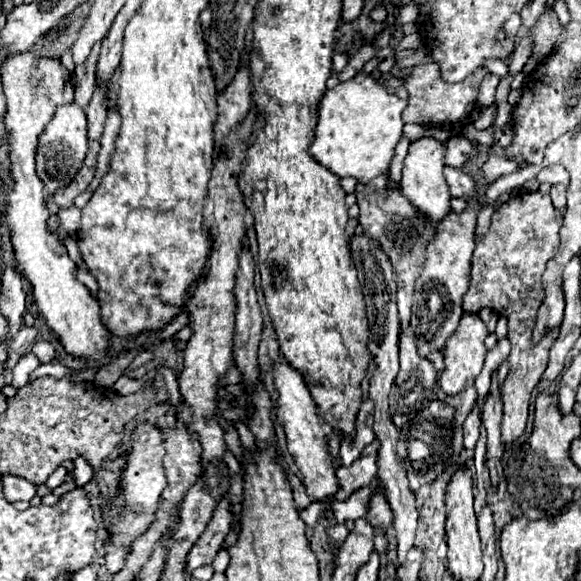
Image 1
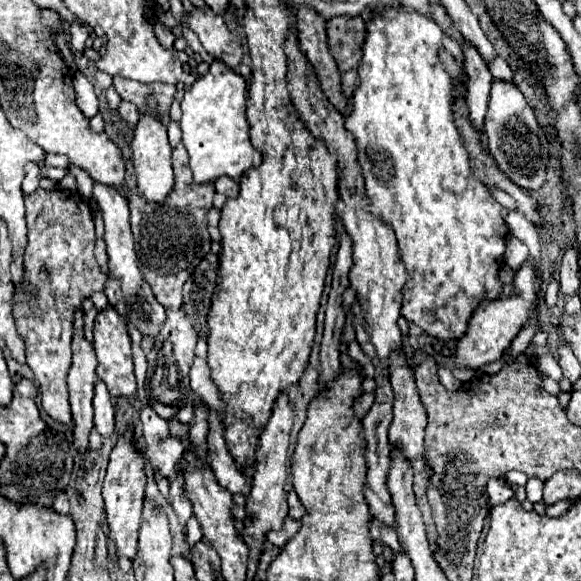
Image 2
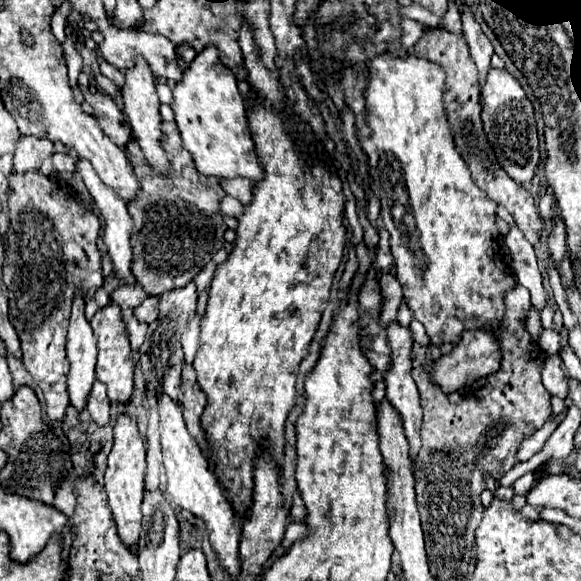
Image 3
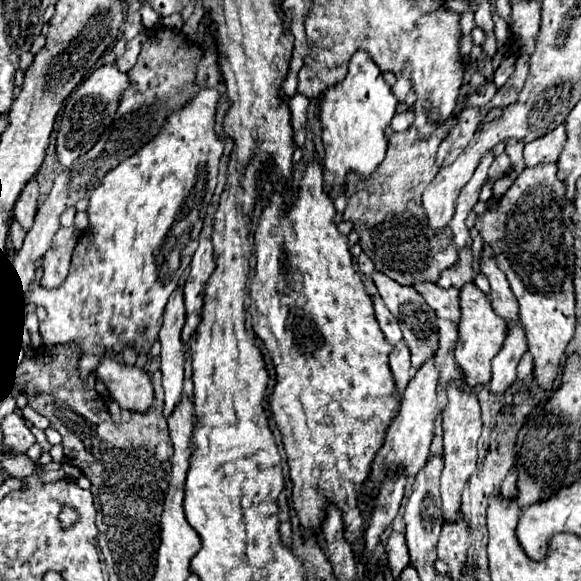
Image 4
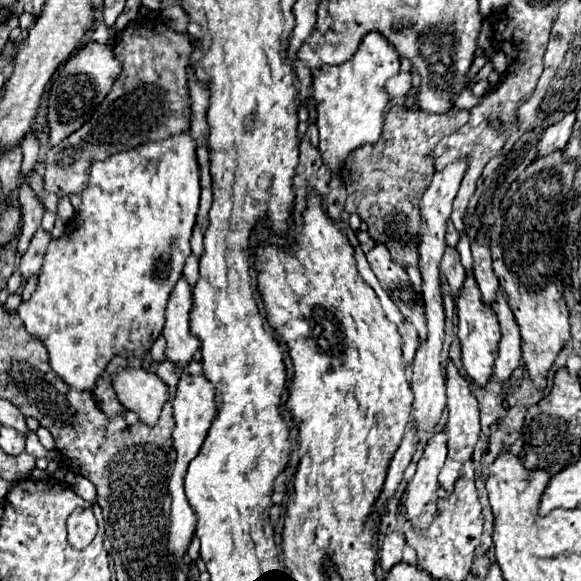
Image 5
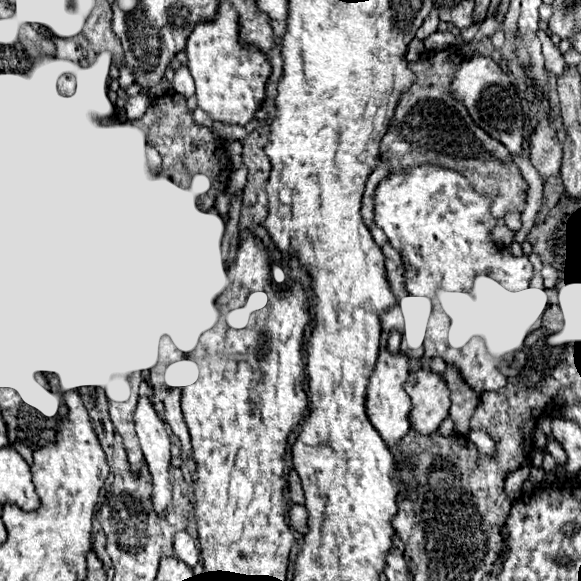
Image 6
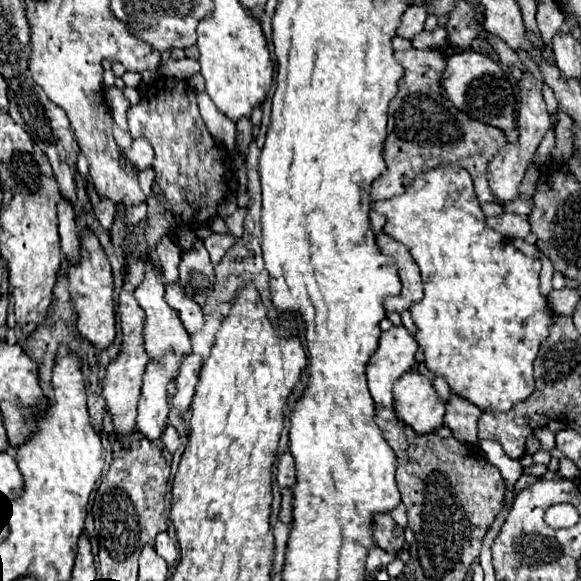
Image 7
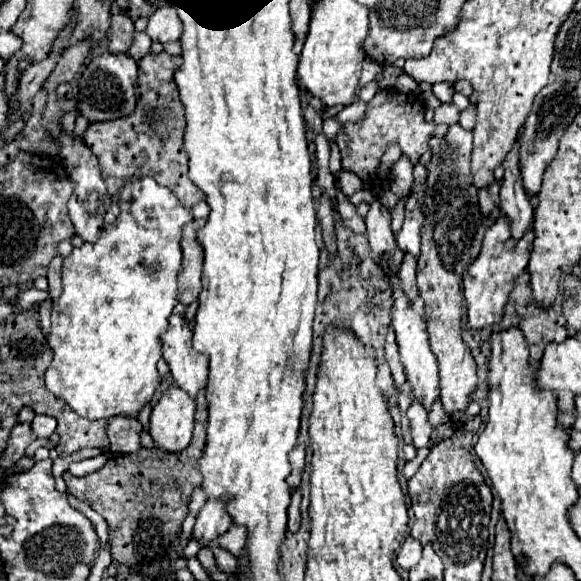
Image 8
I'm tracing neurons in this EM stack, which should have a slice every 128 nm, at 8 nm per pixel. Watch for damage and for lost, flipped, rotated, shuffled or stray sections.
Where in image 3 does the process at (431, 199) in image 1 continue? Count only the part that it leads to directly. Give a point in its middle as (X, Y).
(140, 98)

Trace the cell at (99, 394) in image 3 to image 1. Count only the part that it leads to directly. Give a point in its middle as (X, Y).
(471, 427)

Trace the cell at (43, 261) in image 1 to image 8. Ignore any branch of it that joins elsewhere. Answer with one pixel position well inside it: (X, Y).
(171, 423)

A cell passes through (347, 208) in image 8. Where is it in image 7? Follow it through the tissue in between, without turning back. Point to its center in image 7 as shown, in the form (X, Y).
(219, 244)

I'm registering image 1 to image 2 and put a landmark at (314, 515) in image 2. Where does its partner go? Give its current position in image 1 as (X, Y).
(280, 504)

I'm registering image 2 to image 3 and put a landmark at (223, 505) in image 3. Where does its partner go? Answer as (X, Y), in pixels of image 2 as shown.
(223, 499)

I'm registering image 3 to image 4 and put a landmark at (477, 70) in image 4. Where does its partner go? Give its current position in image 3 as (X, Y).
(101, 60)

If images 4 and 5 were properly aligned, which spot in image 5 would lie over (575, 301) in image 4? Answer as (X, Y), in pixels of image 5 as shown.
(567, 323)

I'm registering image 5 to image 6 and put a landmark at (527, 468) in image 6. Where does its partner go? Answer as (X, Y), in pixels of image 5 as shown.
(65, 466)

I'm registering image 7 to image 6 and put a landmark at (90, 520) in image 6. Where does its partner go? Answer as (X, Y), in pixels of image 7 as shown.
(84, 522)

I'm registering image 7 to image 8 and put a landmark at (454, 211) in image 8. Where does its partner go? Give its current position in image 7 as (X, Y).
(127, 213)

